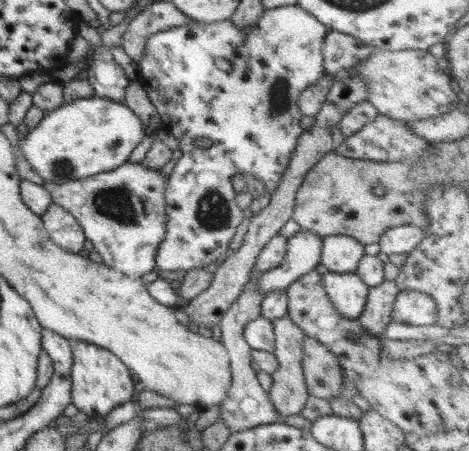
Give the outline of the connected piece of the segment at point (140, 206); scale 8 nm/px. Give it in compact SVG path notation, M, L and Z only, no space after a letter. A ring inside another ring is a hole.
M125 162L108 172L101 172L85 179L67 180L64 183L46 183L45 188L51 194L53 204L64 208L74 216L82 227L85 237L92 242L94 250L102 257L102 263L121 272L132 280L156 269L155 256L166 232L165 190L168 180L159 170L146 168L141 162Z

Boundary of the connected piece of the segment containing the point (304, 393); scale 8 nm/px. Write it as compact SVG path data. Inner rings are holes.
M287 315L273 320L273 331L275 334L274 356L278 359L278 368L274 374L272 387L269 391L269 397L274 408L279 414L281 422L286 422L288 416L293 414L302 414L302 409L306 404L309 392L305 385L303 374L303 342L305 339L304 331Z

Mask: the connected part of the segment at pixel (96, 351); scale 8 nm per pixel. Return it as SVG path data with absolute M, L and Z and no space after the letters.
M74 339L72 342L71 403L91 417L104 417L117 405L134 401L139 385L130 369L112 352L95 344Z

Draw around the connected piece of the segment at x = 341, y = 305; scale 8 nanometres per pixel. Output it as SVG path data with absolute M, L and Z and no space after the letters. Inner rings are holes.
M330 272L323 275L323 285L334 308L345 319L358 319L365 309L369 286L356 273Z

